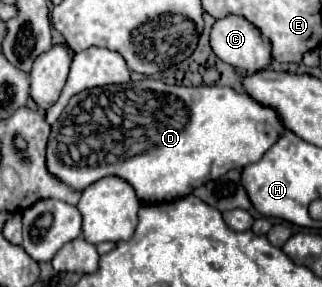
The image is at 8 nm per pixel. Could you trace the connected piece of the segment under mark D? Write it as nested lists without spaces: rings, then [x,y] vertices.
[[[144,78],[140,82],[132,82],[132,92],[126,96],[126,112],[122,128],[110,128],[110,136],[100,138],[98,130],[92,130],[88,124],[78,124],[74,114],[82,96],[76,94],[70,104],[64,108],[58,122],[52,126],[48,138],[48,170],[58,176],[64,184],[84,190],[92,182],[104,176],[120,176],[130,182],[136,190],[136,196],[142,204],[160,204],[164,200],[176,200],[180,196],[190,194],[194,188],[206,184],[208,180],[216,180],[224,172],[232,168],[244,168],[264,156],[272,144],[284,134],[284,124],[280,114],[256,102],[248,94],[240,94],[228,86],[170,86],[160,80]]]

